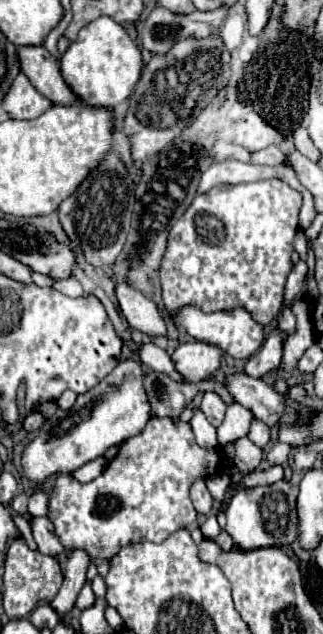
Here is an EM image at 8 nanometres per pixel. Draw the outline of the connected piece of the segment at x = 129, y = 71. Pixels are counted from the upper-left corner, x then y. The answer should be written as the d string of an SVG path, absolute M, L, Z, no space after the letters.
M101 16L89 22L79 32L77 40L69 44L61 58L61 76L81 102L91 106L113 106L121 104L133 94L141 76L141 66L141 52L123 26L113 22L113 18Z

